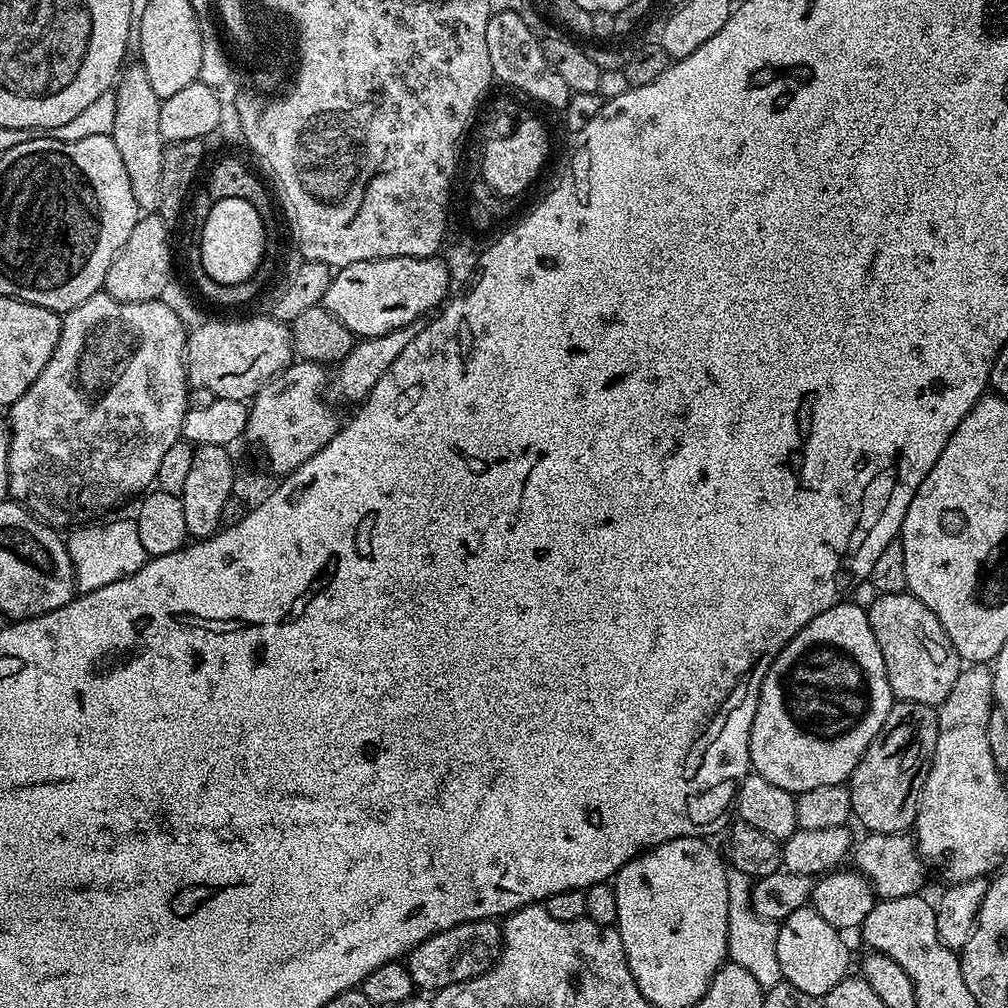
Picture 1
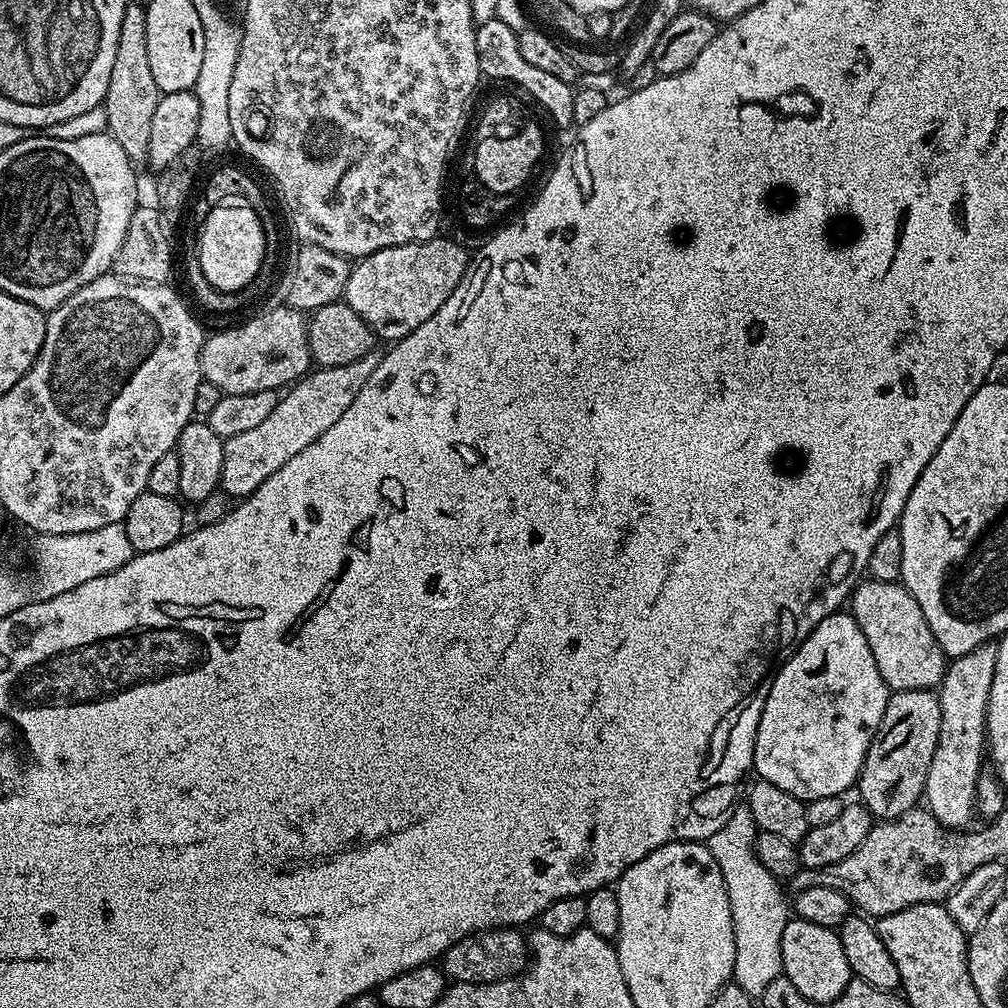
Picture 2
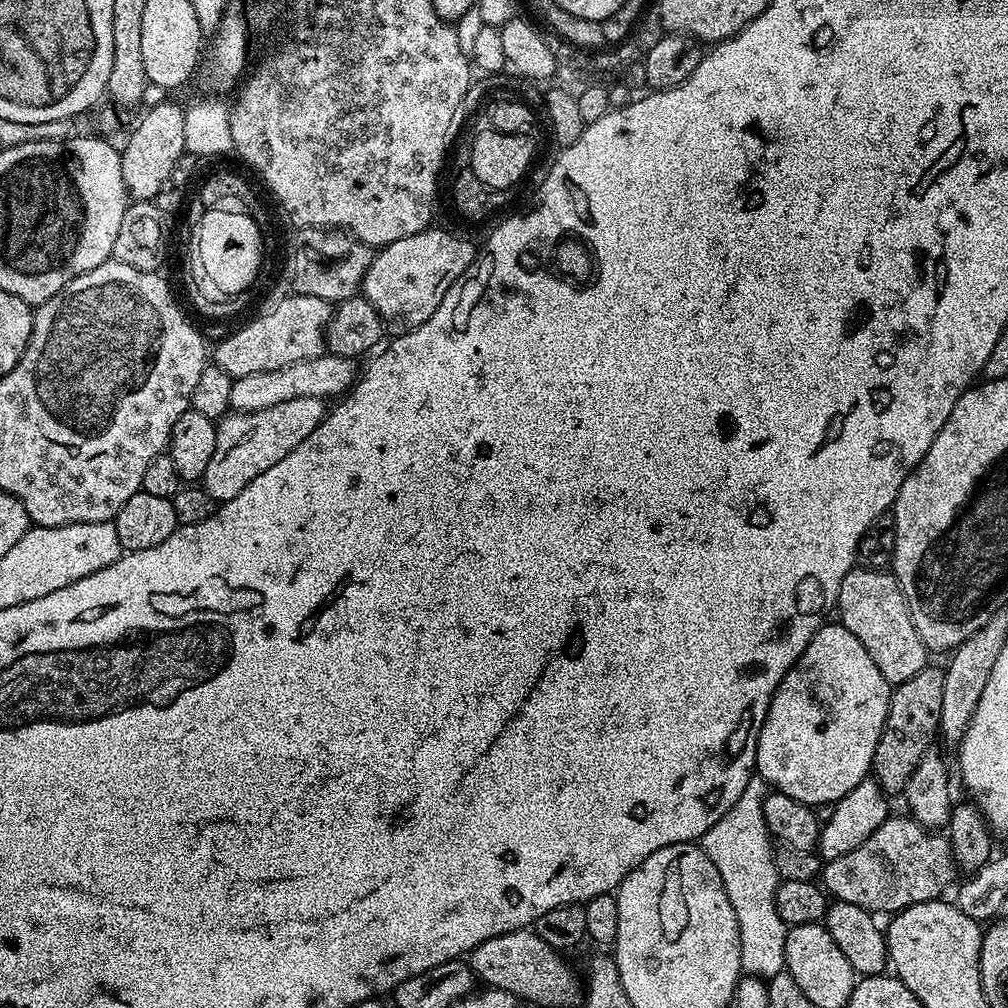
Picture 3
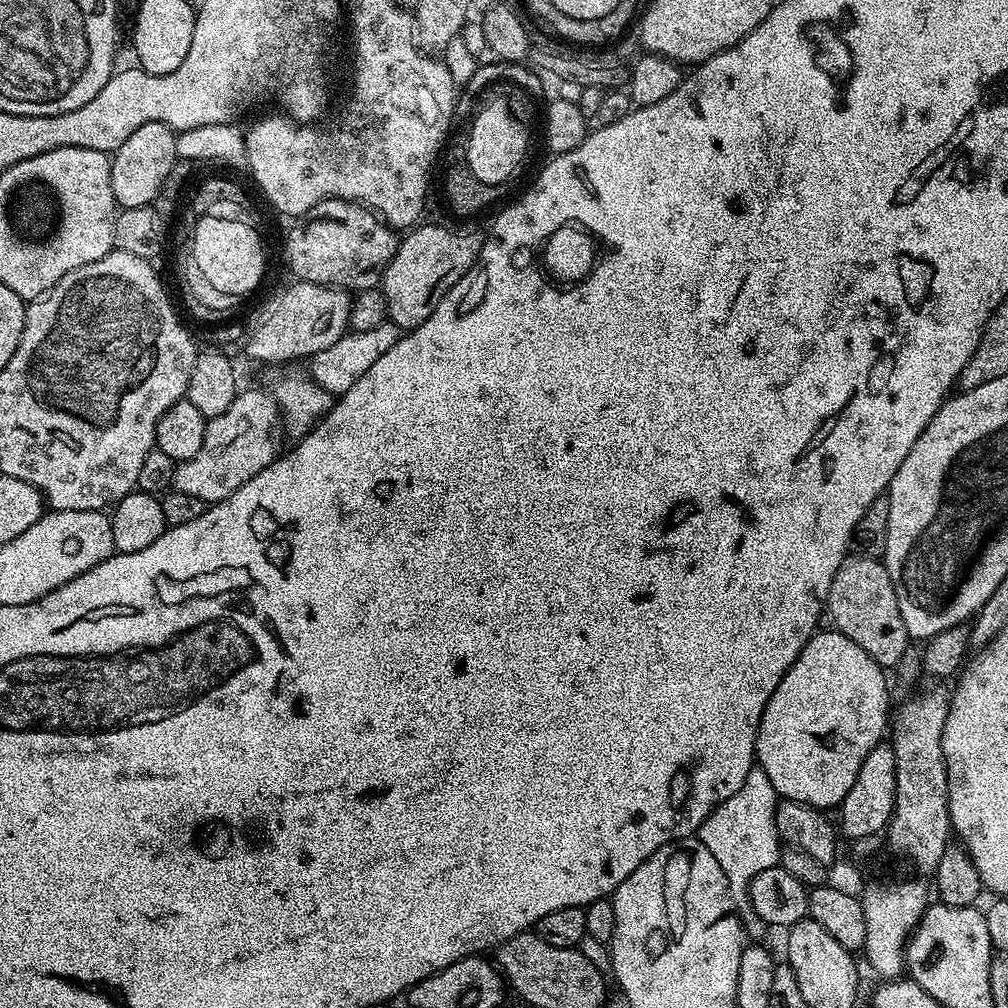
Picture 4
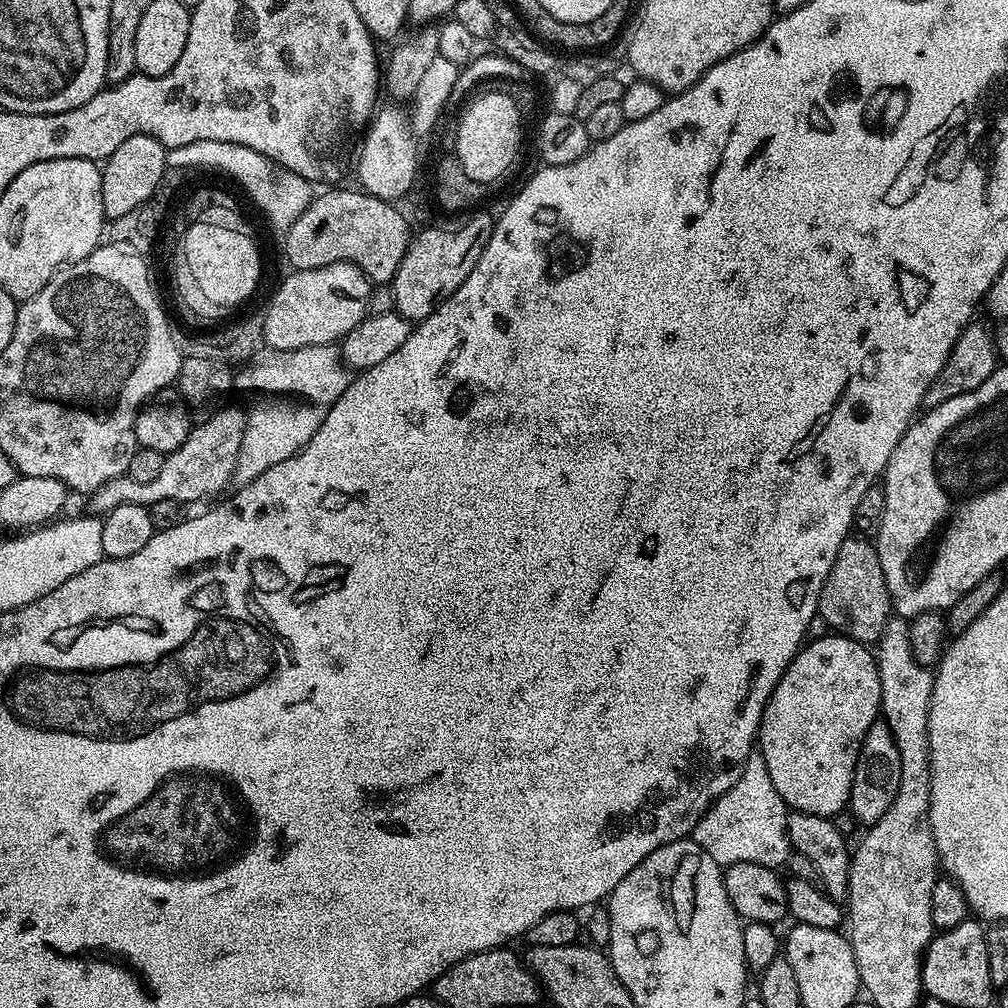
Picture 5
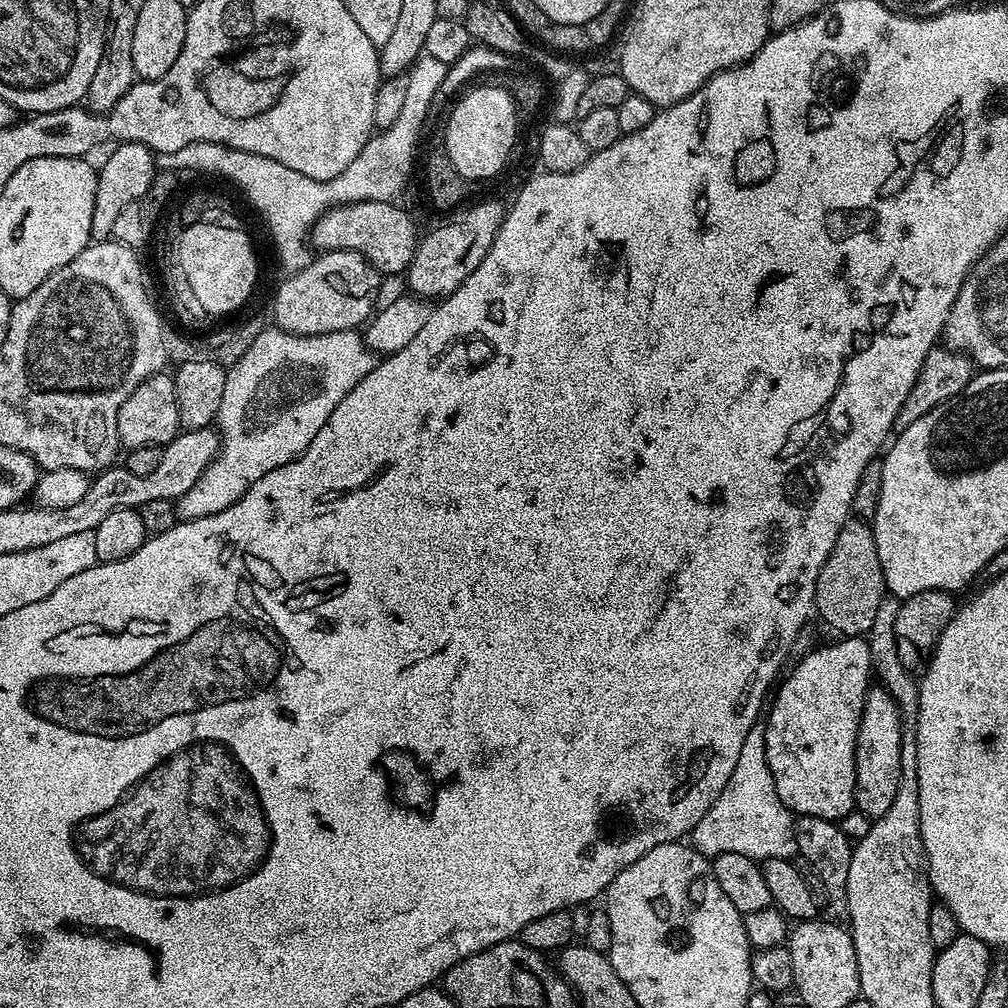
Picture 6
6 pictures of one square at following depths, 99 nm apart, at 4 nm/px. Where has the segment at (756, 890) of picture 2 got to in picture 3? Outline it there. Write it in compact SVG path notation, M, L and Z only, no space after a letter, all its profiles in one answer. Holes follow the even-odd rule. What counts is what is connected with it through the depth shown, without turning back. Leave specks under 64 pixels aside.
M753 774L746 782L746 790L738 794L738 802L706 830L698 843L704 849L706 858L714 862L718 875L722 878L722 886L726 886L726 898L730 898L730 906L734 906L734 918L738 918L738 934L740 935L740 971L746 976L759 976L770 978L774 974L785 971L784 959L786 958L786 934L789 925L778 914L776 909L776 889L782 881L776 873L776 853L774 851L774 837L766 826L766 818L762 814L764 800L770 789L763 778Z

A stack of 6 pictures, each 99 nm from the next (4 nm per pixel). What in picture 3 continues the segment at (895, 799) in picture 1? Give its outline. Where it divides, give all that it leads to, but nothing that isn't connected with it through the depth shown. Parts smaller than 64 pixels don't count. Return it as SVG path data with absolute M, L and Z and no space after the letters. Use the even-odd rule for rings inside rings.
M929 666L918 670L914 678L906 678L906 682L892 688L888 717L874 750L871 770L871 775L880 783L884 793L903 793L904 787L910 782L910 774L914 774L918 762L933 747L932 738L937 737L942 714L943 681L944 668Z

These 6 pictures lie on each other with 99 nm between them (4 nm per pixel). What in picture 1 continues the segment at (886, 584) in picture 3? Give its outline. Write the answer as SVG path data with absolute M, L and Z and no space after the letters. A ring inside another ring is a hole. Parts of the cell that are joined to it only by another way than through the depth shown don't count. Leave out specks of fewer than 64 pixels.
M907 590L880 594L874 604L867 608L867 614L870 618L870 630L874 630L874 638L878 638L878 647L882 650L882 662L886 662L886 678L890 678L893 697L896 700L922 702L933 706L946 702L954 682L958 682L962 661L952 648L946 630L942 630L942 622L938 622L938 618L934 618L930 609Z

